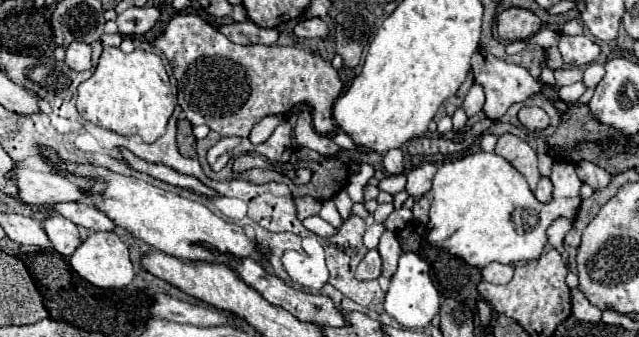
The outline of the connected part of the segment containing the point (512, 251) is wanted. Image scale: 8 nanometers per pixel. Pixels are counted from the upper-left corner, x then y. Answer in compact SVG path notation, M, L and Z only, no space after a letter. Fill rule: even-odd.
M478 151L462 159L446 161L434 175L426 241L478 269L484 269L492 261L512 265L538 259L546 245L546 229L550 223L556 217L574 221L580 207L578 191L582 181L572 163L558 163L552 171L552 183L554 197L542 205L536 201L522 173L496 153Z

